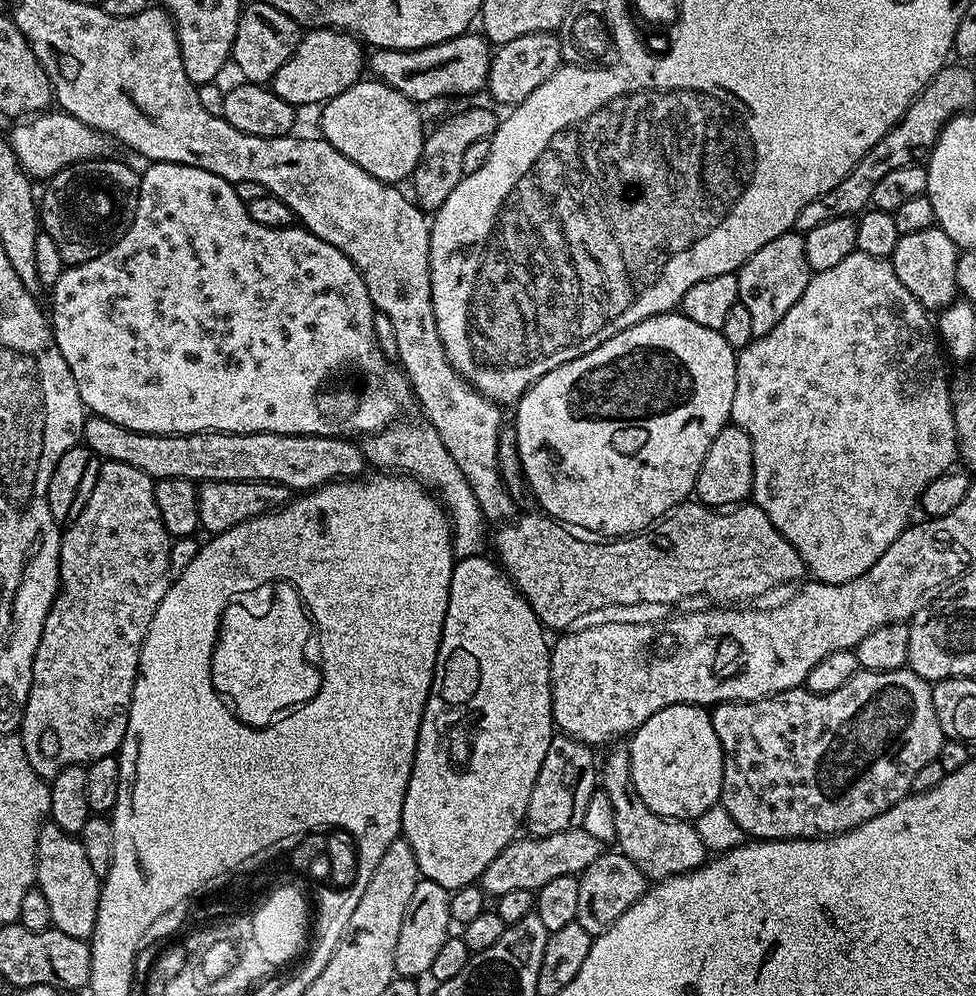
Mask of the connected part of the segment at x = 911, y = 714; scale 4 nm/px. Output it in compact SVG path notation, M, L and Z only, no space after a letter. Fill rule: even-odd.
M907 667L889 672L861 670L854 674L854 678L838 686L838 690L826 694L818 694L801 686L782 690L773 696L763 696L761 700L733 700L731 704L715 705L710 715L714 734L718 734L718 742L724 751L720 803L728 811L730 818L738 822L745 837L752 840L810 840L821 834L834 836L838 832L848 832L851 828L862 826L862 822L882 814L912 792L914 774L918 774L919 768L926 766L926 762L940 759L940 751L946 739L942 726L938 726L938 714L934 714L932 684L911 672Z

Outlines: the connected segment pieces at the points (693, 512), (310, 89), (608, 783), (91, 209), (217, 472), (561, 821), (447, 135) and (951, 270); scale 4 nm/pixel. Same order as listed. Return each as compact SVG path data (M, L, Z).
M689 498L673 506L667 516L660 517L651 528L631 536L600 542L604 544L591 544L583 540L588 538L569 530L551 516L536 512L529 516L517 515L497 527L500 529L496 532L495 559L504 575L515 584L516 591L527 600L540 623L548 630L571 629L579 616L595 608L603 609L611 601L642 598L673 600L679 605L687 596L696 596L699 592L725 592L732 600L752 600L762 595L764 588L788 584L791 580L799 581L799 576L806 572L798 550L794 550L794 546L782 538L770 518L766 518L755 502L744 502L731 510L719 512Z
M334 28L305 31L296 44L294 54L290 54L282 70L274 74L270 82L272 92L293 106L323 105L361 79L363 72L360 71L366 68L366 52L363 50L361 41L347 32L338 32Z
M613 747L608 757L602 760L602 791L610 798L610 806L614 806L615 843L619 852L649 881L659 882L667 876L677 876L683 872L692 872L706 860L706 849L702 838L698 838L698 830L692 822L673 822L663 816L654 814L642 798L632 788L632 771L627 747Z
M112 159L81 160L79 164L66 166L43 185L44 197L39 197L38 215L43 231L54 238L65 265L85 264L90 262L90 258L98 258L98 254L115 244L134 222L134 214L138 210L140 172L120 160Z
M89 415L84 421L83 443L94 453L100 457L101 461L113 460L114 462L126 462L130 466L134 466L138 470L142 470L147 476L151 476L153 481L165 480L166 478L182 478L183 480L191 480L193 482L203 482L205 480L213 480L214 482L246 482L247 480L265 480L271 484L281 484L286 486L293 493L303 494L312 491L314 488L320 488L323 484L330 484L333 480L350 480L359 477L365 471L366 461L364 453L359 447L348 438L339 436L287 436L286 434L274 434L273 432L195 432L194 434L186 434L185 436L159 436L158 434L150 434L149 432L135 432L126 426L118 426L118 422L110 422L101 416Z
M563 734L553 735L528 799L526 828L528 824L533 837L558 834L573 827L578 809L592 797L598 784L598 764L592 761L592 752L593 749L581 740Z
M464 108L425 135L418 166L410 177L411 195L417 208L428 214L439 210L442 202L450 198L450 190L454 190L461 176L465 175L462 170L462 154L466 154L466 146L470 146L470 142L475 140L488 140L495 132L497 123L498 116L488 108Z
M938 226L917 230L915 234L900 237L898 246L894 246L890 257L894 266L894 274L914 298L924 308L929 310L943 310L957 299L956 275L958 274L958 258L960 252L956 244Z

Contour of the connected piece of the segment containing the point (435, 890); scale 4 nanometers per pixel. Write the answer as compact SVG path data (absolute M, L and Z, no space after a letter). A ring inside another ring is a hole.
M420 879L414 886L414 894L410 894L402 930L398 930L398 946L394 950L395 975L400 978L420 978L422 974L428 974L438 950L450 937L448 924L452 923L449 889L438 886L438 882L433 880Z

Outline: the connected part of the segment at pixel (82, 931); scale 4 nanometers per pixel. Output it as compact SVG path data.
M48 822L40 829L36 843L36 883L35 887L46 898L50 906L52 927L70 938L88 940L95 928L101 877L94 874L82 850L82 842L71 832L64 832L58 825Z

